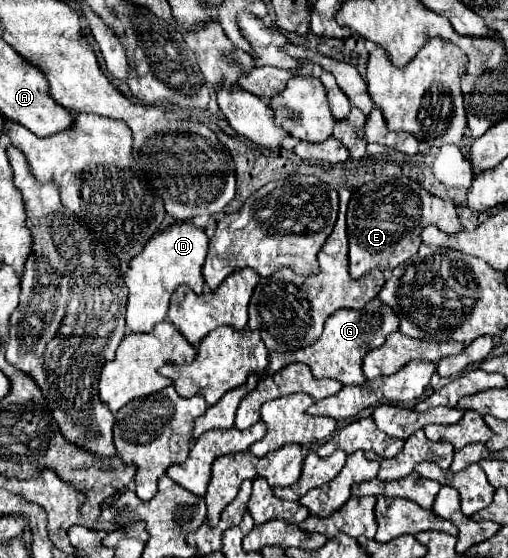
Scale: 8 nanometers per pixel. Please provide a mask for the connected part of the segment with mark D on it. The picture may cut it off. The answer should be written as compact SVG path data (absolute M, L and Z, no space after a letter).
M177 221L157 233L139 257L129 263L129 271L125 275L125 283L129 287L127 301L127 325L133 333L149 333L157 323L165 321L167 307L175 287L185 283L195 293L203 291L203 263L209 249L209 237L201 227L195 227L187 221Z

